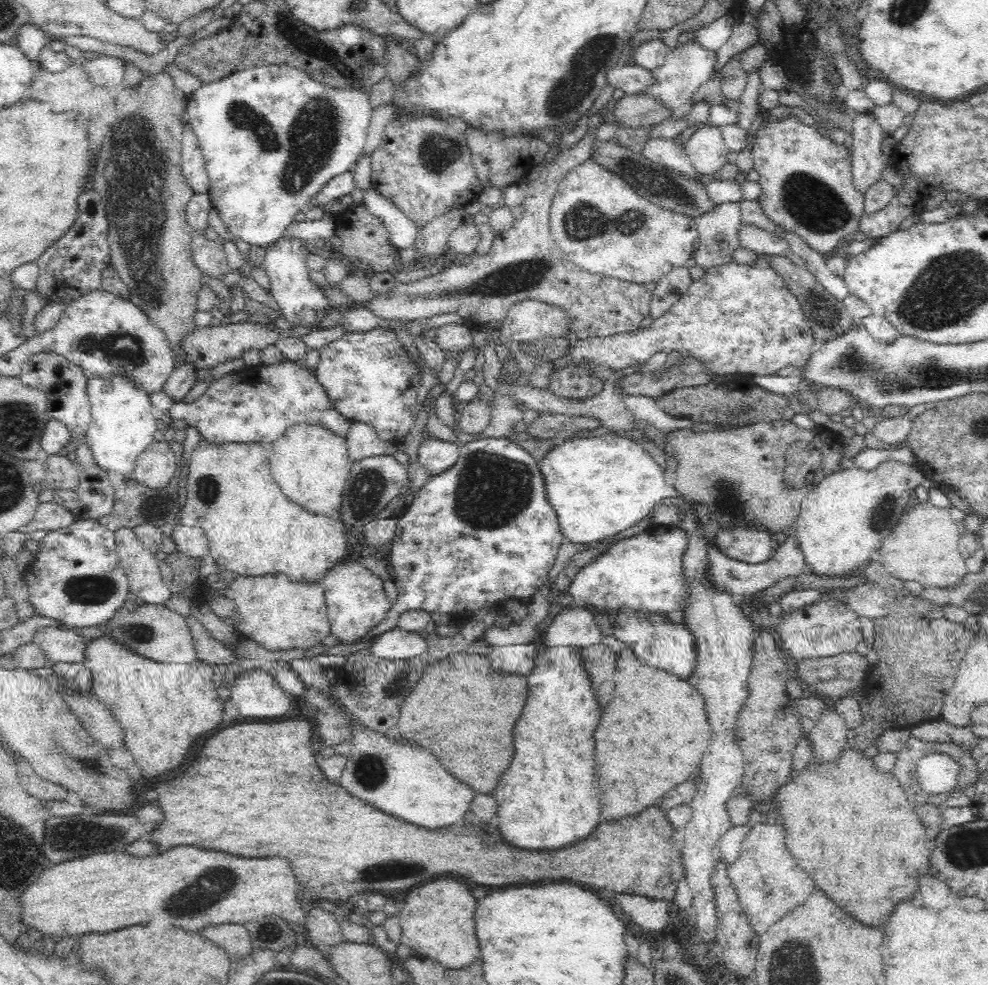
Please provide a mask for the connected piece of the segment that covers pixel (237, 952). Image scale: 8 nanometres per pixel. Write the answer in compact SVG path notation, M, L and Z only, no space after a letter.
M224 923L218 926L206 926L202 928L202 936L222 946L228 952L230 960L246 957L252 948L249 932L241 924Z

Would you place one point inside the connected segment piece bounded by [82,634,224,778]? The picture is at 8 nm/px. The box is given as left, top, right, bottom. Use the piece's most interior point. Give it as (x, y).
(162, 708)

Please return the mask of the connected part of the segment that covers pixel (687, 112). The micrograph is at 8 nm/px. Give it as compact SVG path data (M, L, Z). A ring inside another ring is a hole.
M696 39L690 40L685 45L679 44L678 48L671 49L666 55L662 66L650 71L652 77L654 77L654 84L640 90L638 94L648 95L648 97L660 101L670 111L666 121L680 122L680 120L686 120L691 115L693 106L696 104L693 96L712 77L716 60L716 52L702 48Z

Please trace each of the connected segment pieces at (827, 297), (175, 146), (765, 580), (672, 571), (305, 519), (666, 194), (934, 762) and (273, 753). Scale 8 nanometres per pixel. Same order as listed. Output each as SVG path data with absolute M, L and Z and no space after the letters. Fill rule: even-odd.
M785 254L775 257L774 255L765 255L770 259L770 265L772 269L784 278L786 284L790 287L792 294L799 300L801 304L803 315L806 317L806 322L811 328L811 332L814 338L814 343L811 350L818 350L822 347L828 340L833 338L840 338L844 336L846 332L850 332L850 327L856 323L848 311L846 311L846 305L843 301L836 299L834 295L826 291L824 287L816 280L816 278L805 270L804 267L798 267L792 264Z
M164 71L154 76L145 72L141 72L141 75L139 83L134 86L123 85L116 97L116 122L106 134L102 142L102 150L96 158L92 191L102 196L108 212L108 242L111 244L110 257L112 257L110 266L117 272L122 283L128 287L128 300L144 311L150 323L156 325L156 328L166 336L176 368L188 363L181 346L184 338L196 330L194 315L198 311L197 296L201 284L199 271L193 264L190 252L191 240L195 233L188 225L185 216L188 202L195 193L185 179L181 167L180 138L183 124L187 120L185 110L188 95L178 91L170 75Z
M796 536L789 537L783 544L779 546L768 560L760 564L750 564L748 562L742 562L734 560L724 556L719 551L712 541L708 542L708 548L706 548L706 574L704 577L718 589L724 593L730 593L732 595L732 601L739 603L740 600L746 595L758 594L766 588L770 588L773 584L788 578L788 576L799 576L808 571L808 566L804 560L804 555L800 551L797 545Z
M652 524L639 534L622 538L576 573L569 594L578 607L590 605L613 612L630 609L666 614L677 607L684 610L689 597L683 569L688 537L686 531L677 526Z
M201 440L190 456L185 488L187 490L187 498L184 507L181 508L180 517L178 518L179 522L186 526L201 528L209 544L211 560L218 563L218 566L230 570L230 572L237 572L239 576L262 576L262 574L281 572L294 582L302 582L302 580L307 580L308 582L321 581L324 572L332 568L338 562L341 562L342 558L346 555L346 544L348 540L348 538L346 538L346 525L333 518L326 518L326 516L318 516L318 514L308 512L299 504L286 498L286 495L281 491L281 488L278 487L278 484L274 482L274 478L272 478L272 474L270 474L271 469L268 468L270 454L268 454L266 450L267 448L264 448L264 445L259 442L220 442L220 444L209 444L209 442L205 440Z
M613 137L606 140L594 138L590 159L594 163L598 163L600 166L608 169L608 171L616 173L639 196L642 196L655 206L660 206L677 214L686 215L690 219L712 212L715 208L715 205L707 196L706 189L699 186L696 181L684 177L684 175L675 170L648 160L643 153L633 152L628 147L614 140Z
M928 753L917 762L917 781L926 795L952 791L959 781L956 761L944 753Z
M300 718L268 724L236 724L208 738L206 748L198 752L198 758L192 760L180 776L172 776L172 780L154 786L164 814L164 820L154 828L154 832L149 833L156 848L154 853L166 852L170 846L198 846L244 858L280 856L290 862L297 883L306 888L308 900L324 898L348 911L354 908L353 900L360 896L360 890L369 889L369 892L378 894L404 890L450 872L470 876L468 882L488 886L570 880L590 886L596 884L598 888L606 888L616 894L640 894L658 900L672 900L676 886L684 876L679 835L658 804L626 818L626 822L604 822L588 838L564 850L528 852L508 846L500 832L488 824L470 826L466 822L464 826L426 830L369 806L348 793L341 784L326 780L314 760L314 750L310 746L313 735L312 725Z

